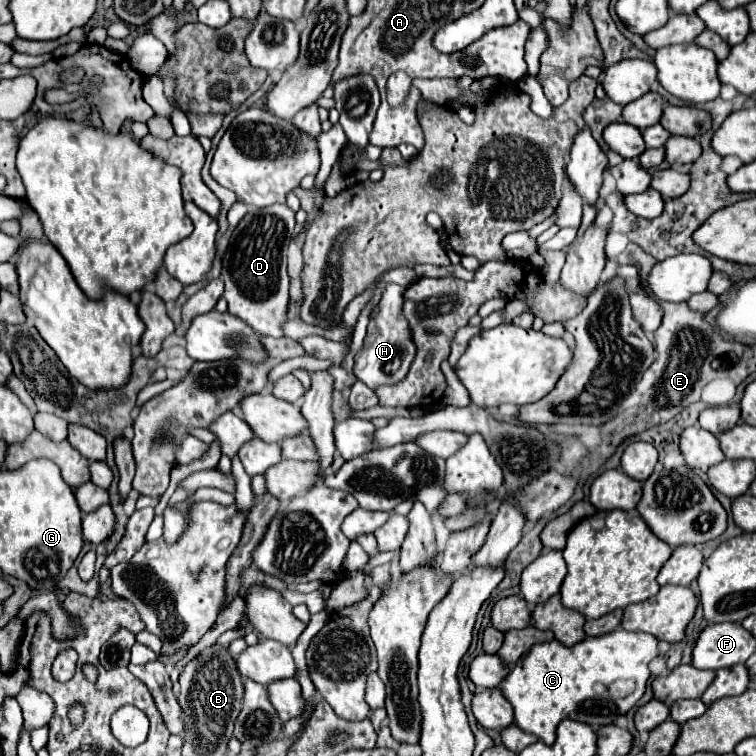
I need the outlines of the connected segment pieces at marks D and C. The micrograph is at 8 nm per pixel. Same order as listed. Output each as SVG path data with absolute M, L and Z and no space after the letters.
M272 205L264 209L254 207L234 229L222 261L220 279L226 285L224 297L228 301L230 315L240 317L258 333L274 338L284 335L280 325L286 321L284 313L290 287L286 259L288 243L294 235L294 225L294 211L290 211L286 205Z
M616 629L614 633L598 637L586 637L572 647L566 647L554 639L550 643L534 645L504 677L500 689L514 707L516 725L526 733L532 733L542 739L546 745L552 745L556 739L556 727L566 717L598 729L600 725L612 723L618 715L628 713L646 691L646 683L650 679L648 663L658 655L656 645L658 641L656 637L650 637L650 633L632 633L624 629Z

